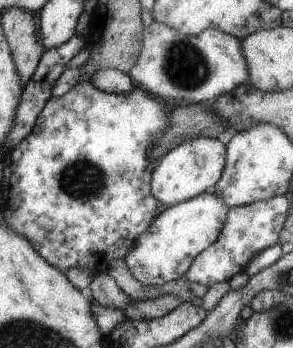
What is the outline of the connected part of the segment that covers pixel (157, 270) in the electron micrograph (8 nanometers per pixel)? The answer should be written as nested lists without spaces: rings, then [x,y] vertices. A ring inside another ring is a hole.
[[[211,190],[180,204],[161,208],[148,232],[132,245],[124,257],[131,275],[143,287],[152,288],[185,276],[193,260],[219,239],[227,223],[229,208],[224,198]]]

